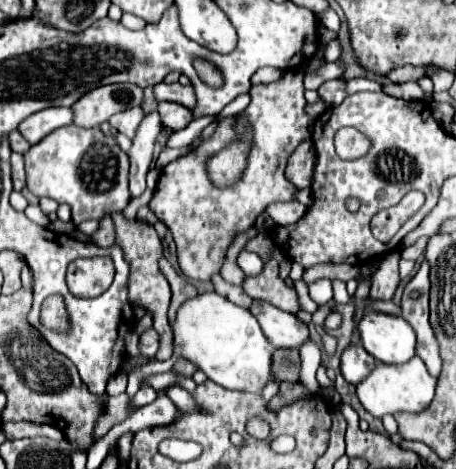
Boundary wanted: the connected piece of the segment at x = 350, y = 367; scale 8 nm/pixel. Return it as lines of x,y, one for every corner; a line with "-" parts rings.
349,345
341,353
341,375
345,381
357,385
363,377
367,377
367,373
371,373
375,363
377,361
361,345

